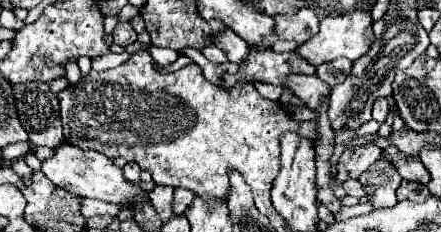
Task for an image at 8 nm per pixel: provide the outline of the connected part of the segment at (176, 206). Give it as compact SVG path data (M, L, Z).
M175 189L175 199L173 199L173 213L181 215L193 201L195 193L189 189Z

